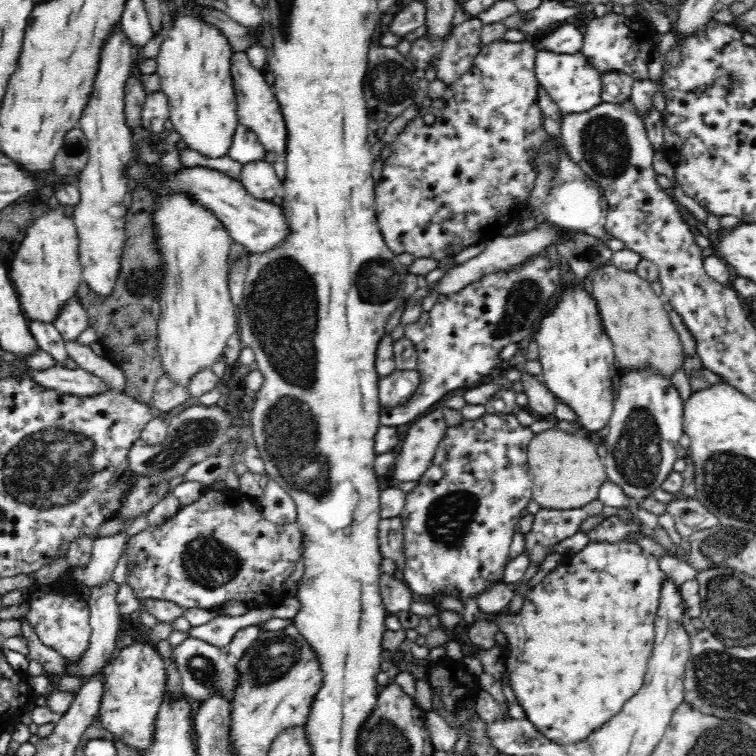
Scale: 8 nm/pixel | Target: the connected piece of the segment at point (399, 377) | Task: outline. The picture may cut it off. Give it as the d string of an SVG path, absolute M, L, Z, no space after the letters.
M416 369L398 370L379 379L378 398L381 406L398 406L404 404L418 386L419 378Z

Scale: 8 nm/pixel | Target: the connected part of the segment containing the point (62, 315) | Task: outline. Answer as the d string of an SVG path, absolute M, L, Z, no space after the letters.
M77 294L64 302L64 306L58 310L52 324L60 331L60 335L66 338L66 341L76 341L84 330L91 327L89 312Z

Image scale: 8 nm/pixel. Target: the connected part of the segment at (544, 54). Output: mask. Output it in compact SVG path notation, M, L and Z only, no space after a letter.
M543 47L535 58L535 73L539 87L560 107L563 114L583 113L602 103L602 74L596 70L581 53L552 52Z

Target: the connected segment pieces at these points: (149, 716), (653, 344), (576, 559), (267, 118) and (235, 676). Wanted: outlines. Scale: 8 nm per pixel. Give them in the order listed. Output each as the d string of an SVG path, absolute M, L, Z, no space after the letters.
M134 642L130 646L123 645L112 662L106 666L104 693L99 709L102 725L126 744L138 749L140 754L151 744L151 729L154 728L154 720L166 692L168 664L169 662L164 662L164 658L156 652L154 644Z
M610 262L600 265L586 281L592 283L592 290L588 293L602 319L603 331L611 339L619 368L652 365L670 377L678 368L683 368L683 345L672 326L669 312L664 309L663 298L652 291L650 282L635 271L620 269Z
M590 541L581 551L565 558L561 564L551 570L523 599L524 606L520 614L506 616L500 620L500 630L508 638L510 654L506 658L506 672L512 690L516 692L516 698L520 706L526 710L528 720L546 736L550 741L557 744L575 744L574 740L584 740L594 728L600 728L604 722L608 722L612 716L616 716L622 710L622 704L630 700L644 684L644 674L648 664L650 650L654 650L656 638L655 624L658 607L661 606L661 592L664 588L666 573L660 569L658 559L647 553L639 544L634 542L594 542Z
M235 52L232 73L237 100L237 119L257 134L258 140L264 145L266 152L270 150L276 154L286 154L289 137L286 121L264 70L256 68L246 52Z
M192 637L183 640L173 649L171 660L176 662L177 670L182 676L182 691L195 706L206 704L212 696L220 696L229 705L237 699L242 673L238 671L237 663L230 658L226 648Z

